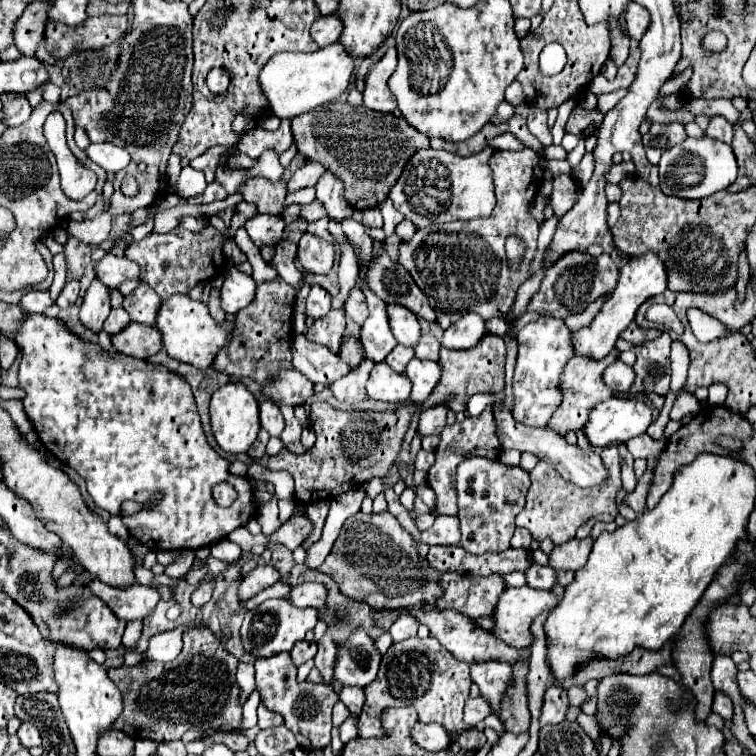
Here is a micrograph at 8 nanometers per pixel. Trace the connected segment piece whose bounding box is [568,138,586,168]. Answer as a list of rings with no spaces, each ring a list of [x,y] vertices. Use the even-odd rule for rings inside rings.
[[[580,139],[580,142],[578,142],[578,146],[568,154],[568,164],[572,168],[576,168],[578,164],[580,164],[580,160],[584,157],[584,152],[586,152],[585,148],[585,139]]]

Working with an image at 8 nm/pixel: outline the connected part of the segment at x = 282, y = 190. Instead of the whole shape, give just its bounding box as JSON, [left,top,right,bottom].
[236,178,286,214]

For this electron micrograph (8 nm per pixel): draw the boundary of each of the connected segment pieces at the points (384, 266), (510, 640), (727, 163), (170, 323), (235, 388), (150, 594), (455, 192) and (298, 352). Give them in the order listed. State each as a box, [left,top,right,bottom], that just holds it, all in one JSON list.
[[368,256,436,322],[492,586,560,648],[660,138,736,200],[154,296,234,370],[210,384,260,454],[90,580,160,620],[388,146,496,228],[292,334,350,384]]

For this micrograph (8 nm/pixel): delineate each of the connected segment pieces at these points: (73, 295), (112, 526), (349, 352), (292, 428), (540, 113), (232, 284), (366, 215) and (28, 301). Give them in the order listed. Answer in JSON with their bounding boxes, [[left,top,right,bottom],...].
[[56,280,80,308],[108,516,130,542],[340,338,364,366],[280,406,302,444],[527,106,552,147],[220,268,256,314],[362,208,382,228],[20,290,52,314]]

